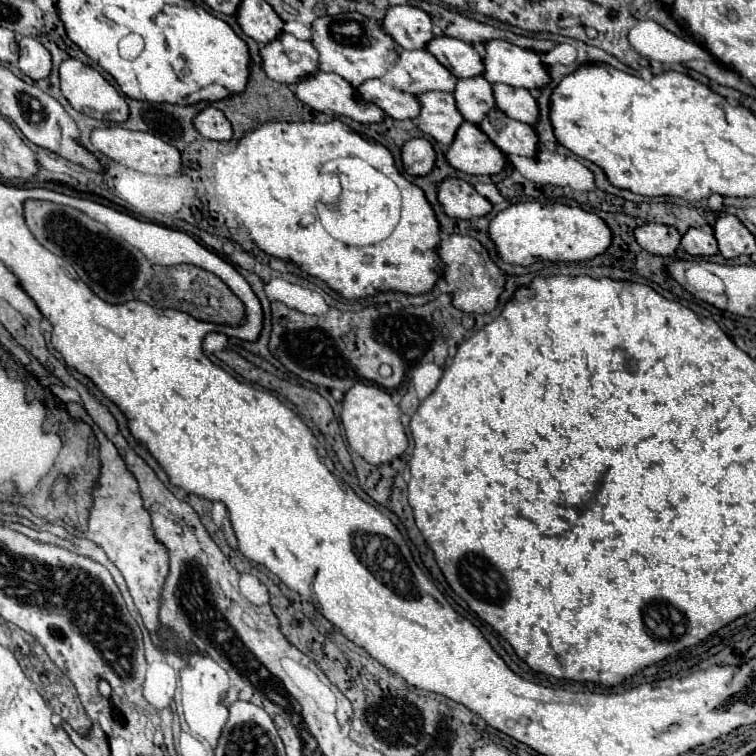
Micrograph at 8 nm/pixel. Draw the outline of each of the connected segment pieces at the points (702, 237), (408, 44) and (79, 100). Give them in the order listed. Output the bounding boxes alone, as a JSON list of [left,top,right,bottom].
[[682,229,718,257],[382,5,432,49],[60,59,130,123]]

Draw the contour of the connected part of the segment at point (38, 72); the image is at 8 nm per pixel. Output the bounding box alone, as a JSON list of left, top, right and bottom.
[18,37,52,81]

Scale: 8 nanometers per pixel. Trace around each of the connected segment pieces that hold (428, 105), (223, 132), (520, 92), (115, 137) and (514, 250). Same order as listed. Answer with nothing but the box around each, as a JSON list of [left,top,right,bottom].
[[414,91,464,145],[194,107,234,141],[492,85,540,123],[90,127,182,175],[490,202,612,265]]

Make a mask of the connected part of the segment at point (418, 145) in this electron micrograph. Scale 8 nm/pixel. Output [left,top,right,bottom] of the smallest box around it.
[402,137,436,175]

